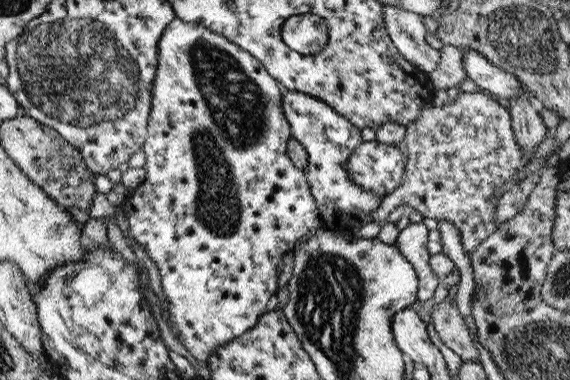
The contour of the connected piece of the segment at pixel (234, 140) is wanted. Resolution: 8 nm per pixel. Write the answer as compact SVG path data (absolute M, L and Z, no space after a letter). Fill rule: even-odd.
M173 18L165 25L157 42L157 64L155 80L151 85L151 109L147 115L147 136L142 144L144 152L145 178L135 189L130 190L122 211L129 224L128 236L135 244L143 248L149 260L155 262L159 270L161 290L167 300L167 314L173 322L171 331L180 339L180 344L193 358L205 362L217 345L225 344L251 328L265 312L265 304L276 292L277 265L281 257L296 246L300 238L321 226L321 218L304 175L304 171L293 166L286 153L286 142L291 137L289 124L281 111L281 86L261 66L261 63L219 36L199 24L189 24Z

